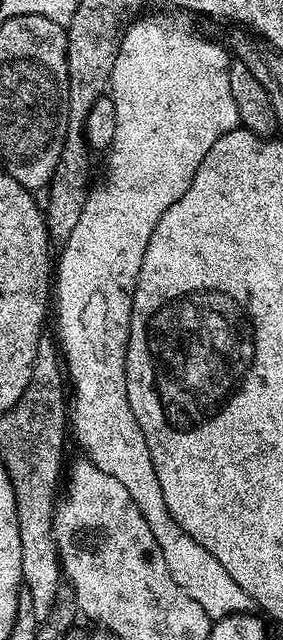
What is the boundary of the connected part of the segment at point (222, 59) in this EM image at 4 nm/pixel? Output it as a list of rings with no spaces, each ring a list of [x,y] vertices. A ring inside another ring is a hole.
[[[147,16],[130,24],[121,38],[110,85],[116,125],[112,144],[106,150],[108,173],[104,176],[104,188],[93,187],[89,191],[79,221],[55,261],[54,320],[56,316],[56,332],[60,335],[58,348],[70,381],[70,428],[84,451],[81,453],[94,466],[98,466],[102,474],[110,474],[110,478],[118,478],[118,482],[126,486],[130,498],[134,498],[138,510],[142,510],[142,518],[146,518],[154,534],[154,542],[158,542],[158,550],[162,550],[162,558],[166,558],[170,578],[174,578],[174,582],[178,582],[178,586],[182,586],[182,590],[186,590],[186,594],[190,594],[190,598],[194,598],[194,602],[198,602],[198,606],[202,606],[202,610],[206,610],[208,617],[215,622],[224,616],[252,612],[254,605],[246,590],[242,590],[242,586],[226,574],[222,562],[218,562],[206,546],[198,546],[198,542],[194,542],[194,538],[190,538],[190,534],[186,534],[186,530],[172,520],[170,510],[166,510],[166,498],[162,498],[162,486],[158,486],[158,474],[154,474],[154,462],[150,458],[146,438],[134,418],[134,410],[130,410],[130,398],[126,398],[124,367],[132,317],[132,295],[138,282],[138,270],[142,270],[142,258],[146,254],[150,234],[154,234],[158,218],[162,218],[162,214],[166,214],[166,210],[170,210],[170,206],[186,194],[190,182],[194,182],[198,166],[202,166],[202,158],[210,154],[210,146],[214,146],[222,134],[241,127],[241,122],[234,94],[230,92],[229,49],[223,43],[211,44],[200,36],[191,36],[180,20],[172,21],[168,16]]]

